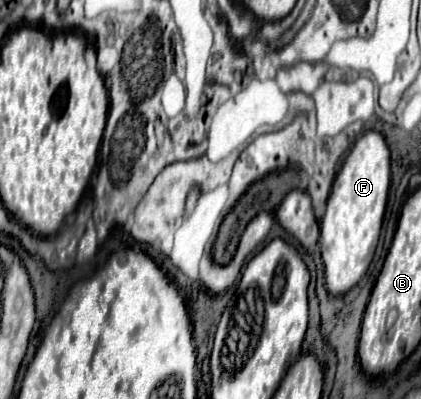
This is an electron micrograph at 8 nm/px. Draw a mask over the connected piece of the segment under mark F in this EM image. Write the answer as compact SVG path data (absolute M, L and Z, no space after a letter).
M365 131L351 145L333 181L327 209L319 221L319 247L325 263L325 285L333 295L343 295L353 289L373 259L383 223L389 181L389 147L381 133Z

